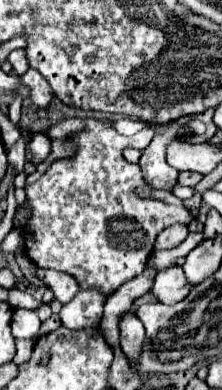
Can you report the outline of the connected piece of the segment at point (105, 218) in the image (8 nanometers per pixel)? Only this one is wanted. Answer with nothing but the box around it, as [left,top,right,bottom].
[25,118,193,296]

